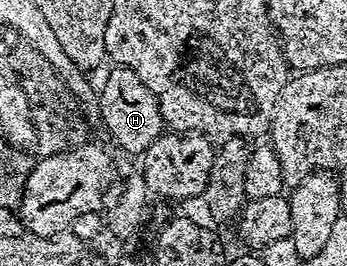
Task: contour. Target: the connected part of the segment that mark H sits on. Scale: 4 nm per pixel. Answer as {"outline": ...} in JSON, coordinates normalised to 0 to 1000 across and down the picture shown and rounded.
{"outline":[[[375,248],[323,252],[326,267],[303,293],[303,312],[285,323],[285,432],[303,489],[372,579],[415,583],[424,553],[461,519],[478,485],[476,451],[464,436],[464,395],[450,361],[401,301]]]}

